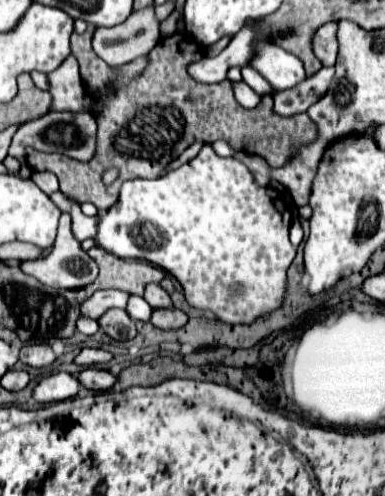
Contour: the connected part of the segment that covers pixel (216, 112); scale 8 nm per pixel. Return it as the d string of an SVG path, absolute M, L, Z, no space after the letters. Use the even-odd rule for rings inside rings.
M177 32L163 38L151 50L149 70L145 70L129 88L115 90L105 108L99 112L97 150L89 162L79 162L63 154L45 154L29 148L27 164L33 170L53 172L59 178L59 188L77 202L93 202L97 208L107 210L115 204L121 182L131 178L157 178L167 162L177 158L195 140L203 140L207 144L213 144L215 140L225 140L233 150L245 150L249 154L261 156L271 168L283 166L295 152L297 144L307 144L315 140L315 124L307 118L307 114L291 118L275 116L275 112L271 110L273 96L271 102L259 102L257 108L245 110L233 98L229 82L199 84L187 78L187 62L199 60L201 56L203 54L199 52L199 46L191 38L191 34ZM177 88L185 90L191 98L175 104L175 100L163 92ZM107 168L119 170L119 178L109 186L101 180Z

